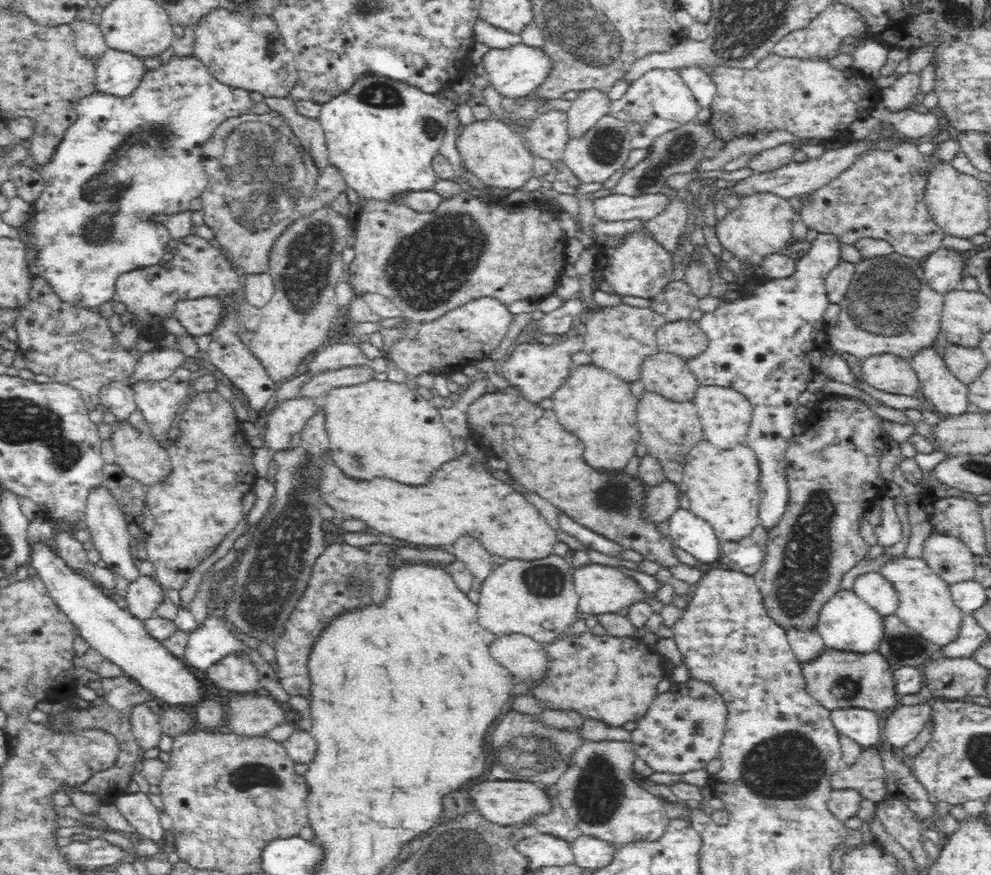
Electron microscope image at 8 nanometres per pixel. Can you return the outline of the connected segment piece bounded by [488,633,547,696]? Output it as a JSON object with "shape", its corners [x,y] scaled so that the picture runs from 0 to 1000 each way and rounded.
{"shape":[[[527,725],[501,727],[494,736],[496,752],[518,773],[518,792],[531,793],[533,785],[544,776],[552,762],[548,737]]]}

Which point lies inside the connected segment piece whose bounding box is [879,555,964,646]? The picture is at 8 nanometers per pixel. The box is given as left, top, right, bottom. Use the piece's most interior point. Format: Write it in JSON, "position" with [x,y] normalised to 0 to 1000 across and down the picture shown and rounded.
{"position":[933,690]}

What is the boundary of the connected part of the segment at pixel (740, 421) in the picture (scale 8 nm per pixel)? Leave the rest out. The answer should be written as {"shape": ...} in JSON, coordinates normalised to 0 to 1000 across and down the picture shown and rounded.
{"shape":[[[704,441],[699,461],[705,473],[705,482],[709,487],[709,498],[723,512],[737,514],[751,507],[751,501],[759,489],[760,471],[756,459],[739,443],[727,441]]]}

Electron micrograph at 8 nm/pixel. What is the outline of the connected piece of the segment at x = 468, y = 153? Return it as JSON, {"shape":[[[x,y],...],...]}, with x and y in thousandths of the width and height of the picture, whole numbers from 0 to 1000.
{"shape":[[[478,137],[477,142],[470,142],[462,151],[461,171],[470,186],[470,192],[488,211],[523,217],[538,201],[539,182],[535,169],[527,165],[527,154],[506,137]]]}

